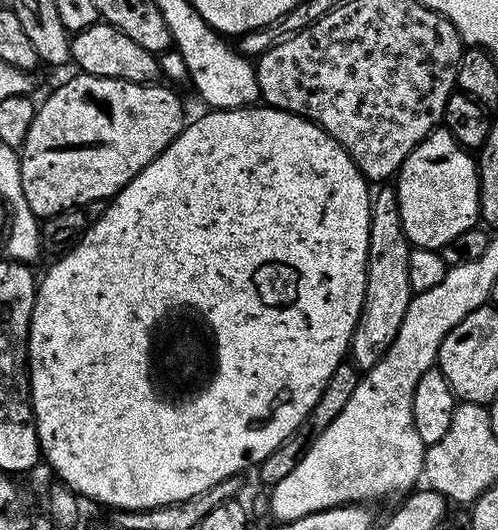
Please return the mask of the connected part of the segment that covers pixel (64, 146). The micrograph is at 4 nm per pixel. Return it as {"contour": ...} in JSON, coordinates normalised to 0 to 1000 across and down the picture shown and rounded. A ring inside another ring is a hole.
{"contour":[[[147,138],[147,147],[137,147],[96,187],[74,198],[72,217],[68,219],[68,234],[60,234],[60,251],[52,257],[48,274],[40,277],[36,289],[42,306],[44,328],[44,360],[52,374],[52,383],[66,396],[72,409],[80,415],[102,411],[108,404],[122,404],[129,396],[149,396],[167,392],[181,377],[227,375],[253,347],[261,347],[261,340],[269,340],[269,332],[277,332],[277,325],[285,325],[285,317],[293,317],[293,309],[301,309],[331,279],[367,249],[373,236],[373,221],[369,223],[369,200],[361,194],[361,185],[335,160],[323,158],[269,158],[253,151],[237,151],[235,147],[207,147],[205,143],[181,143],[179,140]]]}

